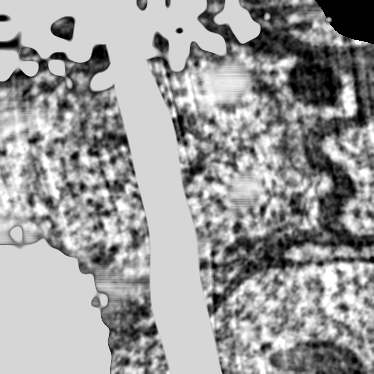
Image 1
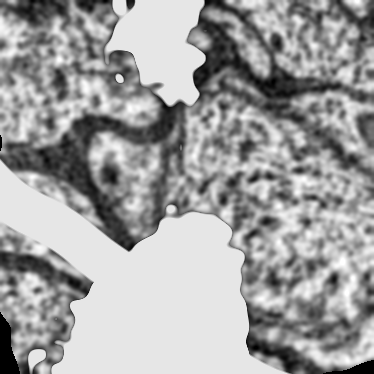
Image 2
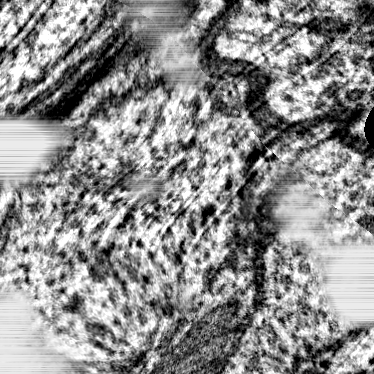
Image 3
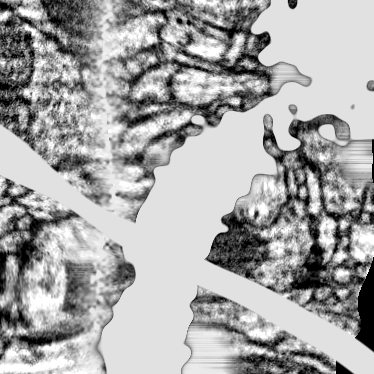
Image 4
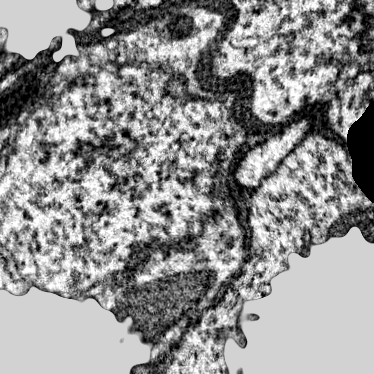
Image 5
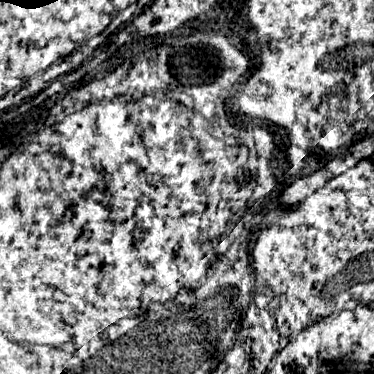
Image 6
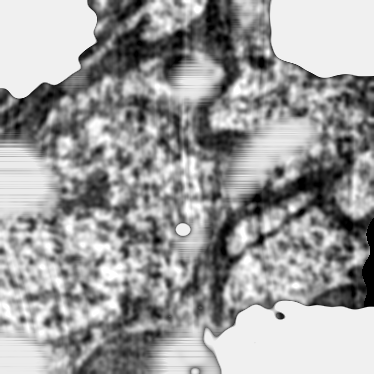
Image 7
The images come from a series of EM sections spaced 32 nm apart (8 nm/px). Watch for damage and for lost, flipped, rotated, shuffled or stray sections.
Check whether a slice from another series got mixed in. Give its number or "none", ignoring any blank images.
4

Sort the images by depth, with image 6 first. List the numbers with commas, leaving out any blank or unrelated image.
6, 1, 3, 7, 5, 2

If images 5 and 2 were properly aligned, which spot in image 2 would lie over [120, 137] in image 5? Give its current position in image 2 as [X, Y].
[231, 203]

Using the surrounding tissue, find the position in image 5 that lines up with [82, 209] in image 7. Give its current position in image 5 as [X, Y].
[97, 161]

